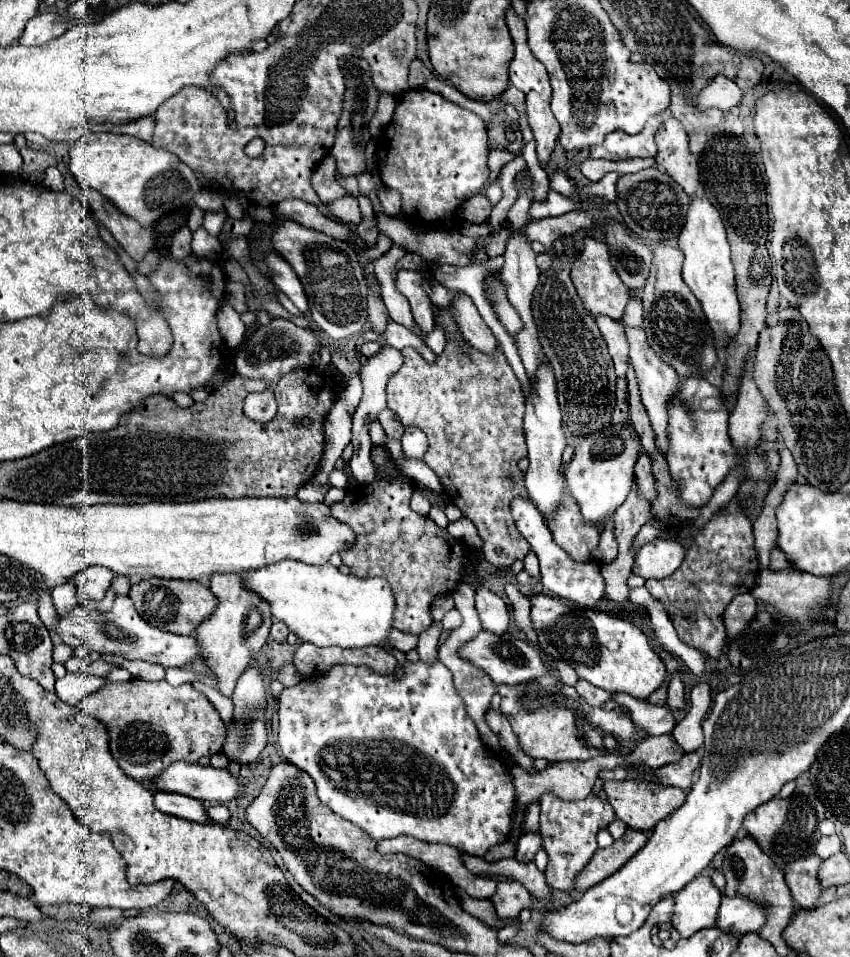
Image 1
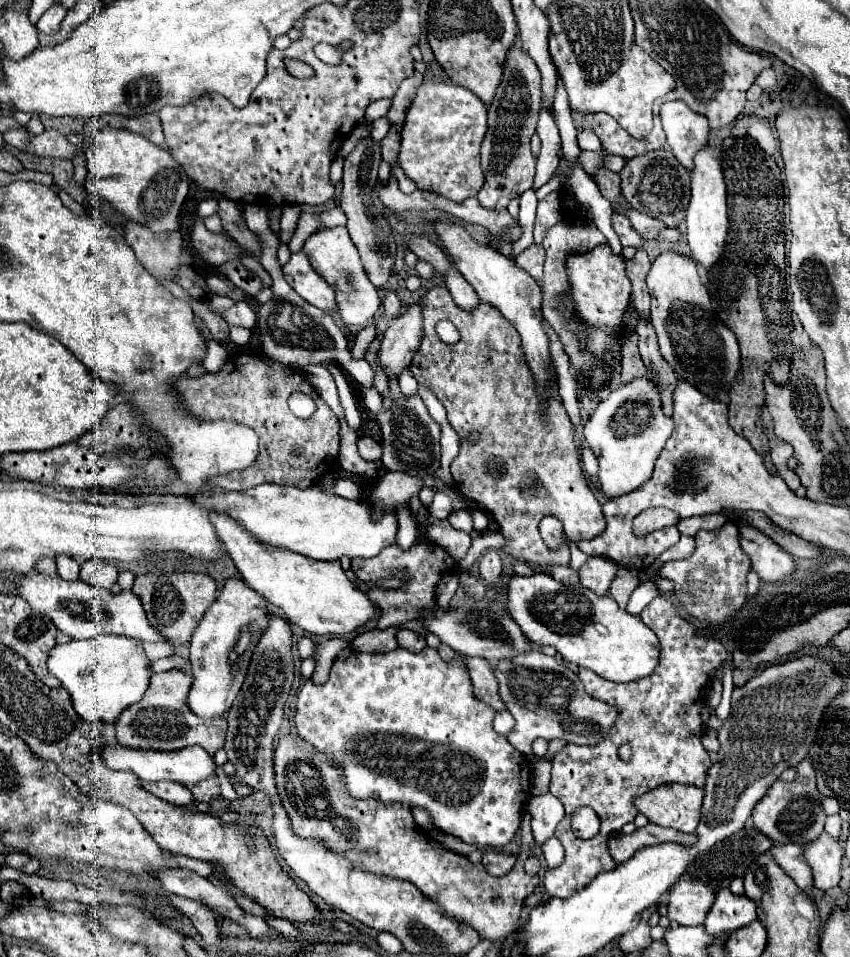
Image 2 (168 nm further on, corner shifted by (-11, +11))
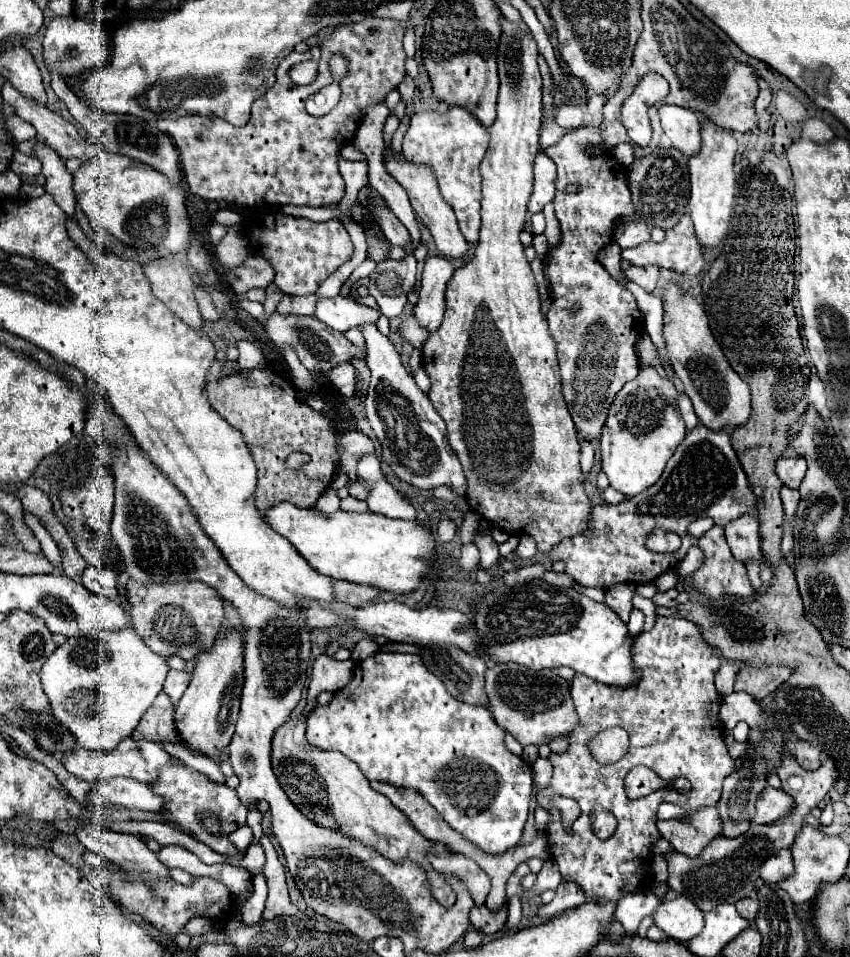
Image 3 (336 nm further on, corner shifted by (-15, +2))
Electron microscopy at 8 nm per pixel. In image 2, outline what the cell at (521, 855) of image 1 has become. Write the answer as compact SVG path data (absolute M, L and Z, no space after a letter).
M531 796L529 800L529 812L531 812L531 830L539 846L543 846L555 832L557 824L563 818L563 804L551 796Z

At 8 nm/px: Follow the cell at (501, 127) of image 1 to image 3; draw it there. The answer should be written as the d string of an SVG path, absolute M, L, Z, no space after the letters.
M503 19L497 47L497 119L489 127L491 141L481 163L481 237L473 259L459 267L447 285L445 317L441 327L429 335L423 347L423 367L431 381L427 397L447 423L449 443L463 465L469 483L467 501L471 511L509 535L531 535L537 541L539 553L547 553L563 537L583 533L589 521L591 503L579 483L581 447L577 429L561 395L557 347L549 333L547 319L541 313L535 277L519 241L519 235L525 229L527 201L533 193L533 161L541 149L541 75L537 57L539 49L529 27L523 21L511 23Z

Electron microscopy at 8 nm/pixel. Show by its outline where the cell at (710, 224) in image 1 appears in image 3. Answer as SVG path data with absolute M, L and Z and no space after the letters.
M713 121L701 123L701 151L689 159L689 175L691 175L691 219L695 223L697 239L703 247L717 245L729 231L731 223L731 209L735 203L735 163L737 155L737 141L733 139L731 131L715 125Z

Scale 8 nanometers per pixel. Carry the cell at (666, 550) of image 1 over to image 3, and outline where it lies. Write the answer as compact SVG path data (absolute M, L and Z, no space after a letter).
M633 609L633 611L631 611L629 625L627 625L631 637L637 637L637 635L643 631L643 621L645 621L645 615L643 615L639 609Z

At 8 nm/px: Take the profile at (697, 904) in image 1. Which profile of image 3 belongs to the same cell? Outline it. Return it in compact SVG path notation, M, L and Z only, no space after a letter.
M681 895L673 901L659 903L651 917L667 937L679 941L689 941L703 929L703 913Z

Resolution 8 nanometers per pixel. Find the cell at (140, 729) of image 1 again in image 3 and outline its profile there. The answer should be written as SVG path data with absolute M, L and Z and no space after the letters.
M159 693L159 697L153 701L153 705L147 709L147 713L141 717L139 725L135 727L135 737L147 737L151 741L171 741L175 745L183 745L179 737L175 737L175 725L173 725L173 713L175 705L165 693Z

